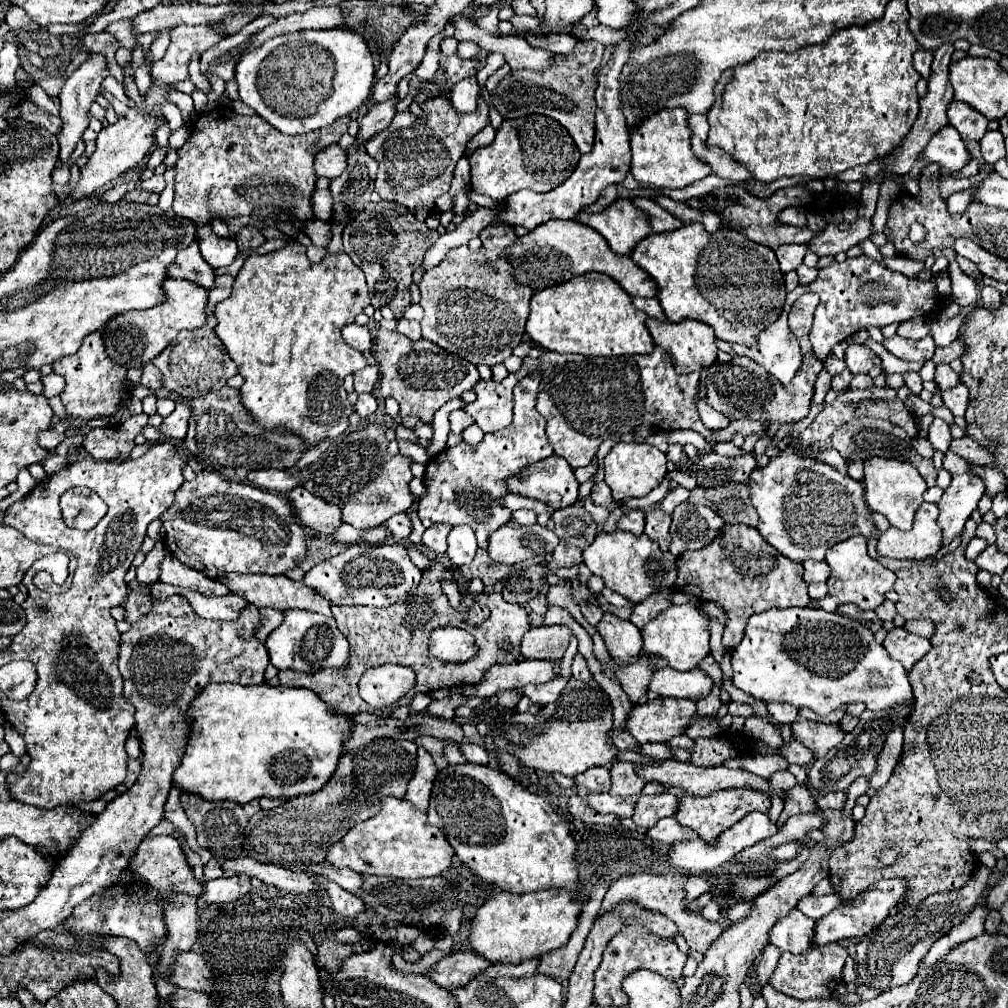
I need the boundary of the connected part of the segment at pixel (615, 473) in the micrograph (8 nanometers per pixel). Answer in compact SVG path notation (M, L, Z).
M620 442L616 444L604 458L604 482L610 486L614 500L622 500L628 496L646 496L652 488L656 488L666 476L666 456L658 448L650 444L636 442Z

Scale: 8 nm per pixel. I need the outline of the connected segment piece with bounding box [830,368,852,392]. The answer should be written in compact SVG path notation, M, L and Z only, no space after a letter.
M846 368L842 374L838 374L838 376L834 376L832 378L832 390L844 390L844 388L848 388L850 386L850 382L852 382L852 372Z

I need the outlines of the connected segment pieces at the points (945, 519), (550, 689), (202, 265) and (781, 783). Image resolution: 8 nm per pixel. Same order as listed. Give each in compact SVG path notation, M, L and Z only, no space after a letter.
M950 450L944 456L944 468L952 474L952 482L938 502L938 524L944 530L944 546L948 546L950 540L964 530L966 518L970 518L970 514L978 508L986 490L982 478L970 472L970 466L972 464L966 462L966 458Z
M554 676L552 680L544 682L544 684L526 684L522 688L524 696L528 696L534 704L538 706L546 706L548 702L554 702L554 698L558 698L558 694L562 692L562 688L566 686L566 678L562 676Z
M192 242L188 248L178 252L176 262L174 262L174 266L170 266L168 274L170 274L170 278L190 280L190 282L194 282L194 284L198 284L198 286L202 286L206 290L214 288L214 280L216 280L214 270L202 258L196 242Z
M778 770L770 776L770 786L774 786L774 790L790 790L792 786L796 786L796 778L788 770Z

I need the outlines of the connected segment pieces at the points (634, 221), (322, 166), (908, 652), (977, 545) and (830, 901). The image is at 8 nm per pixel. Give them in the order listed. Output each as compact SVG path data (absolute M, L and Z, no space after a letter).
M626 198L616 200L598 214L580 212L578 220L600 232L616 254L630 254L642 238L652 234L648 214Z
M334 144L334 146L328 146L326 150L322 150L316 160L314 160L314 168L316 168L316 174L318 176L326 176L326 178L338 178L344 168L346 168L346 152Z
M894 628L888 632L886 640L882 642L886 652L890 654L892 660L898 660L906 672L910 672L910 668L928 654L930 650L930 640L922 638L922 636L914 636L910 632L906 632L904 628Z
M976 536L976 538L974 538L968 546L966 546L966 556L974 560L974 558L976 558L976 556L978 556L986 548L986 546L988 546L988 542Z
M826 894L826 896L804 896L800 902L798 902L798 910L802 910L806 916L814 918L814 920L820 920L824 918L828 912L832 912L836 906L840 904L840 896L838 894Z

